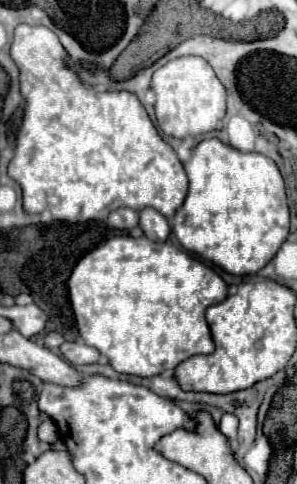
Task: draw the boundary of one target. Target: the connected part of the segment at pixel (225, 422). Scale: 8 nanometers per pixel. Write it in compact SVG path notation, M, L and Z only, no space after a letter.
M224 414L220 420L220 432L228 438L228 444L234 448L236 446L236 430L238 430L238 418L232 414Z

